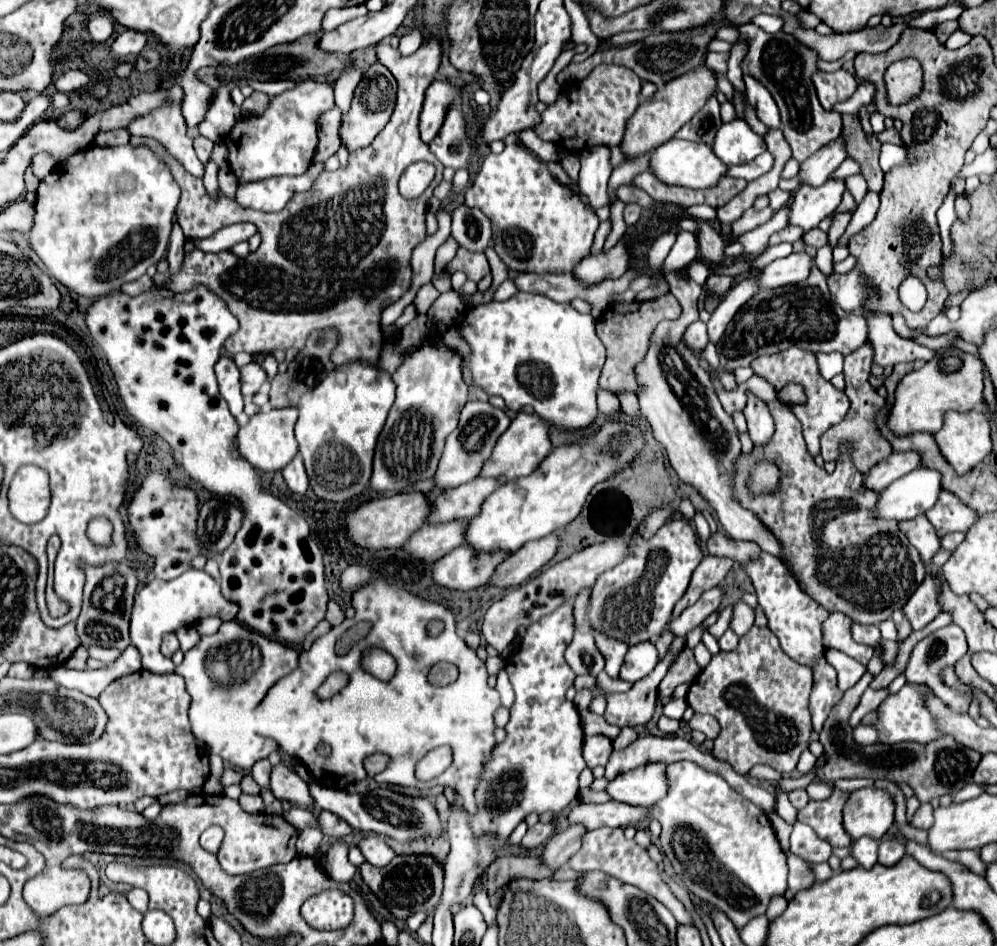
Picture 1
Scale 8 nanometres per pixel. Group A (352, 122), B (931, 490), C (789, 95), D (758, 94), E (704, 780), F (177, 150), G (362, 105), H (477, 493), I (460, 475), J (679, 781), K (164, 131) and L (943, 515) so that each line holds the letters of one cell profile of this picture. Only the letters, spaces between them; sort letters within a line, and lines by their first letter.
A G
B
C
D
E J
F K
H
I
L

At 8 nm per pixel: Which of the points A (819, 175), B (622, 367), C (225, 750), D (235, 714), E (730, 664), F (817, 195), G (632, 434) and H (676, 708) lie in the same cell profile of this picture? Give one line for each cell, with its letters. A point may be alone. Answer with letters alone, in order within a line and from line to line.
A
B
C D
E
F
G
H

